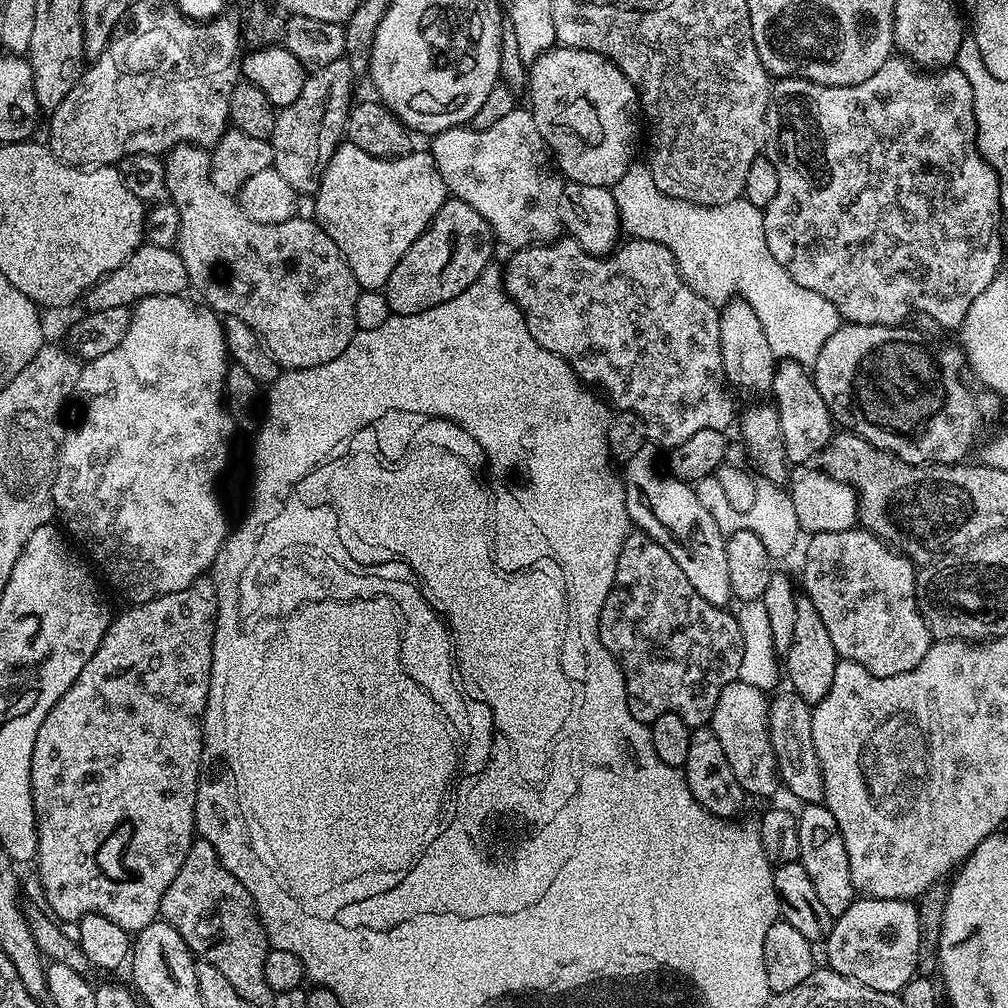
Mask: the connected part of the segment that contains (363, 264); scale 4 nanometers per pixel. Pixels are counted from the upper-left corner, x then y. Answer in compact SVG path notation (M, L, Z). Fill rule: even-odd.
M342 142L334 150L334 154L322 174L322 182L314 194L314 200L316 200L314 219L322 230L326 230L326 234L330 234L330 238L334 238L334 246L338 246L342 258L346 258L346 262L350 266L354 278L359 282L361 289L380 290L383 289L384 283L390 278L394 266L398 266L398 262L402 262L402 254L406 254L406 250L410 250L410 246L414 246L416 239L423 234L426 226L430 226L434 214L438 214L438 210L442 207L444 201L449 199L449 196L448 187L442 182L442 174L438 174L438 166L427 151L419 152L419 150L413 150L406 156L399 156L393 160L383 160L377 156L366 154L366 150L358 150L358 146Z

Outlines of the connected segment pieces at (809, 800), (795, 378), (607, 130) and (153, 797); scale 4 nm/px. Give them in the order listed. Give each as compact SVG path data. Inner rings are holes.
M785 690L781 696L772 696L768 705L768 729L774 746L776 769L780 771L781 785L804 804L819 804L824 798L824 771L820 768L818 754L812 737L812 708L801 696Z
M780 360L777 363L770 392L776 395L774 406L782 422L782 438L786 442L789 461L796 466L807 465L811 456L812 459L819 457L834 435L834 421L826 402L822 402L809 369L796 360Z
M563 46L552 47L529 67L526 96L532 99L530 111L534 126L538 126L538 134L542 134L547 142L553 161L565 181L611 189L637 159L636 147L642 144L640 97L628 75L602 54Z
M211 575L199 576L186 590L178 590L174 594L159 596L155 602L137 604L115 617L108 625L106 634L94 650L90 662L82 666L82 674L74 678L70 690L54 702L50 714L38 726L38 738L34 738L34 754L30 766L32 779L32 801L36 815L36 833L38 834L38 850L34 868L40 871L40 888L44 891L43 903L50 909L53 917L61 921L79 922L83 916L91 912L102 914L102 918L110 918L110 922L122 926L129 934L141 932L160 916L162 894L170 882L174 882L174 874L182 870L182 862L186 862L186 854L190 854L190 846L196 831L196 787L202 779L200 764L204 760L204 726L202 717L204 709L210 703L210 693L214 688L212 675L212 643L218 623L220 611L220 594L217 585L213 584Z

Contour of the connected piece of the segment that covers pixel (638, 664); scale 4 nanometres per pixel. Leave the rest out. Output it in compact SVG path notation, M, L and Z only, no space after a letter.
M629 531L626 542L622 542L622 550L614 562L614 586L606 598L606 606L602 606L600 643L612 655L613 661L620 665L622 686L628 691L629 713L634 714L634 718L638 722L651 726L654 718L658 718L662 714L678 714L678 718L682 718L682 722L686 722L689 728L694 729L705 727L711 721L714 706L718 706L718 694L722 694L722 690L726 690L726 686L730 686L730 682L740 678L740 667L742 666L742 630L739 629L735 615L732 612L728 613L728 610L727 607L719 604L706 602L706 598L702 598L702 594L698 594L698 590L694 590L694 586L690 586L690 578L686 578L686 574L682 574L682 566L678 566L678 562L674 562L674 558L670 558L670 550L658 546L658 542L654 542L654 538L650 538L642 531Z

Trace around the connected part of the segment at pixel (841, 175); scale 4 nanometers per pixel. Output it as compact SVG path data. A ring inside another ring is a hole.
M893 58L884 63L882 70L878 70L878 74L874 74L874 78L866 78L866 82L858 82L854 86L826 86L825 84L815 84L809 80L799 80L793 76L785 76L773 83L772 99L768 102L767 121L766 155L774 162L774 170L778 170L778 194L774 194L774 202L770 202L770 206L763 209L764 229L766 230L766 246L770 246L770 254L774 254L778 266L782 266L782 270L786 270L786 274L790 274L790 278L794 278L794 282L798 282L798 286L802 286L806 290L814 290L814 294L822 294L822 298L831 302L847 323L900 326L907 321L904 319L908 315L909 319L913 314L921 312L929 316L933 325L939 326L941 324L944 328L959 329L966 318L966 310L970 310L970 302L974 302L974 298L978 298L978 294L982 294L982 290L986 290L986 286L990 286L990 282L994 282L994 278L1001 275L1000 263L1004 260L1004 244L1000 241L1000 207L1002 207L1000 183L996 177L996 171L980 157L980 151L976 145L974 90L970 90L970 82L966 78L966 74L962 74L954 66L939 70L917 70L907 59Z

